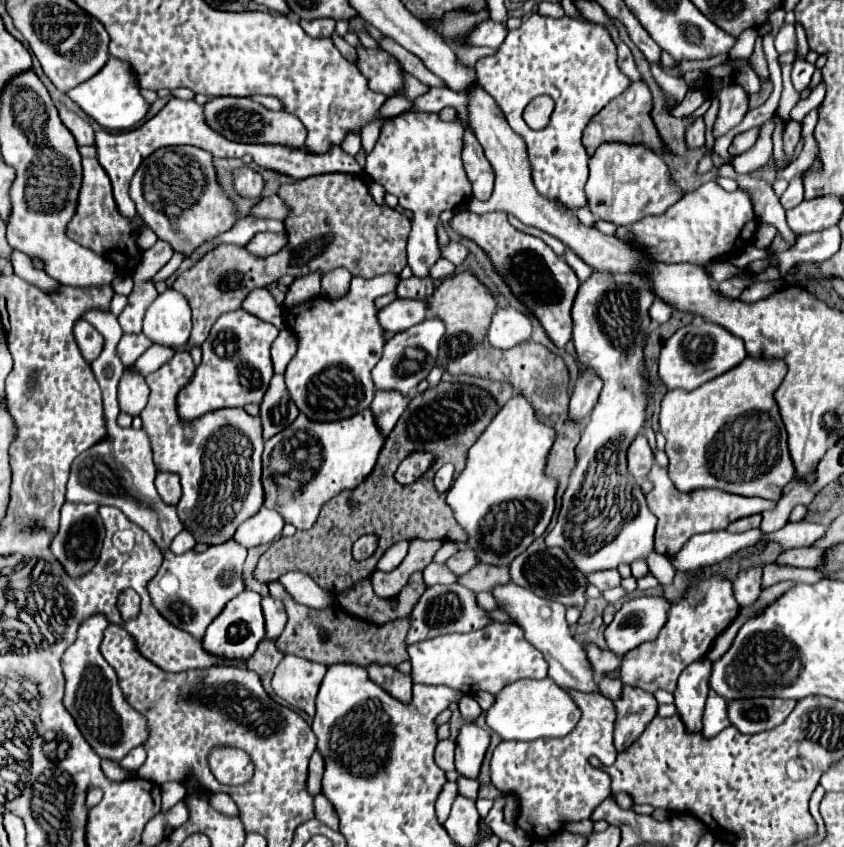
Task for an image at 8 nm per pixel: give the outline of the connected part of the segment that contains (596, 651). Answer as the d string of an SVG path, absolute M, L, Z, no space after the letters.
M587 645L585 651L587 651L587 657L589 657L591 665L593 665L595 675L607 675L607 673L615 671L619 667L619 663L621 663L615 655L611 655L611 651L599 649L597 645Z

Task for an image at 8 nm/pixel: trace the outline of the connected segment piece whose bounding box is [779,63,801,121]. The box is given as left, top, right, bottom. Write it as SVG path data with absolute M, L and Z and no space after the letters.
M791 63L781 65L781 71L783 71L783 93L781 93L781 101L779 101L779 117L781 117L783 121L787 121L789 111L791 111L791 109L795 107L795 103L801 99L799 93L795 91L793 83L791 83L791 69L793 69Z

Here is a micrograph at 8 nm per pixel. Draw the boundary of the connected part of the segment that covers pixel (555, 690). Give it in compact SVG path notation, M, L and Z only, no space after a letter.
M523 679L515 681L503 691L495 695L495 705L487 711L487 725L497 731L503 739L515 741L533 741L539 737L565 737L569 731L575 729L577 721L581 719L581 709L573 701L573 697L561 689L559 685L551 683L551 679Z

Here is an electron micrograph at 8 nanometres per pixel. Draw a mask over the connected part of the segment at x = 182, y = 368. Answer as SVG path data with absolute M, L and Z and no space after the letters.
M175 351L173 359L161 369L147 375L147 383L151 387L149 403L141 413L143 429L147 431L153 447L153 459L159 471L177 473L183 487L183 497L177 503L177 515L183 527L195 537L197 543L219 545L229 541L235 535L235 529L249 517L253 517L263 505L263 485L261 485L261 453L263 453L263 437L261 437L261 421L251 417L245 409L223 409L197 419L195 423L183 423L177 415L175 397L183 385L193 375L193 361L189 351Z

